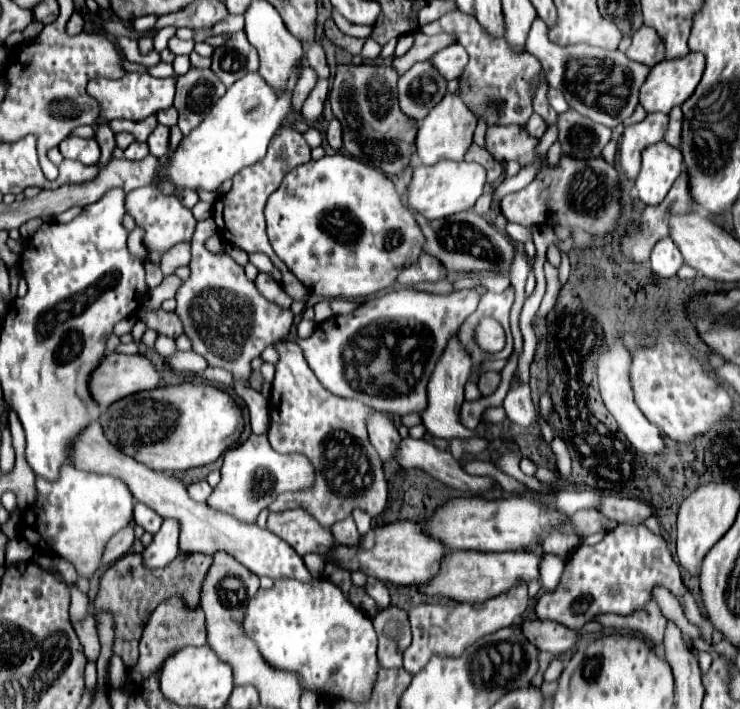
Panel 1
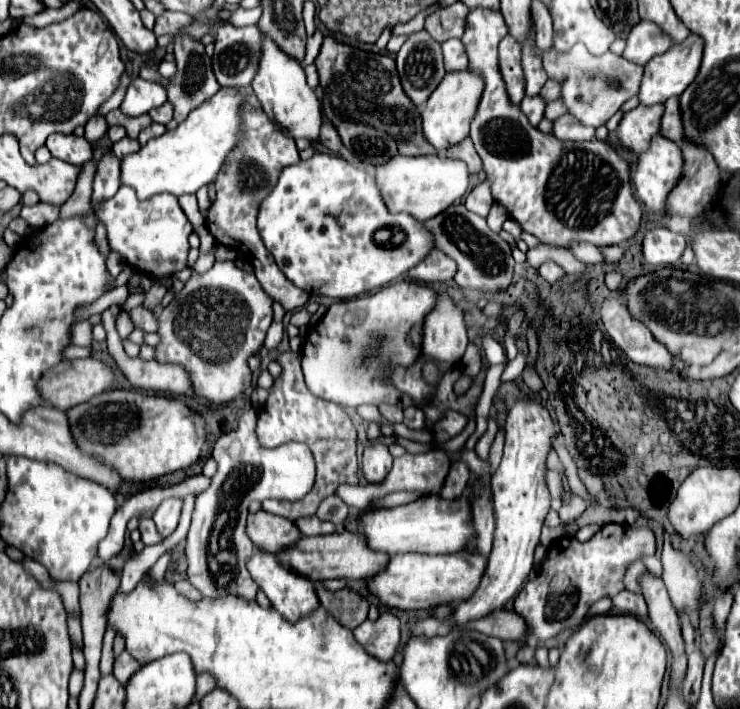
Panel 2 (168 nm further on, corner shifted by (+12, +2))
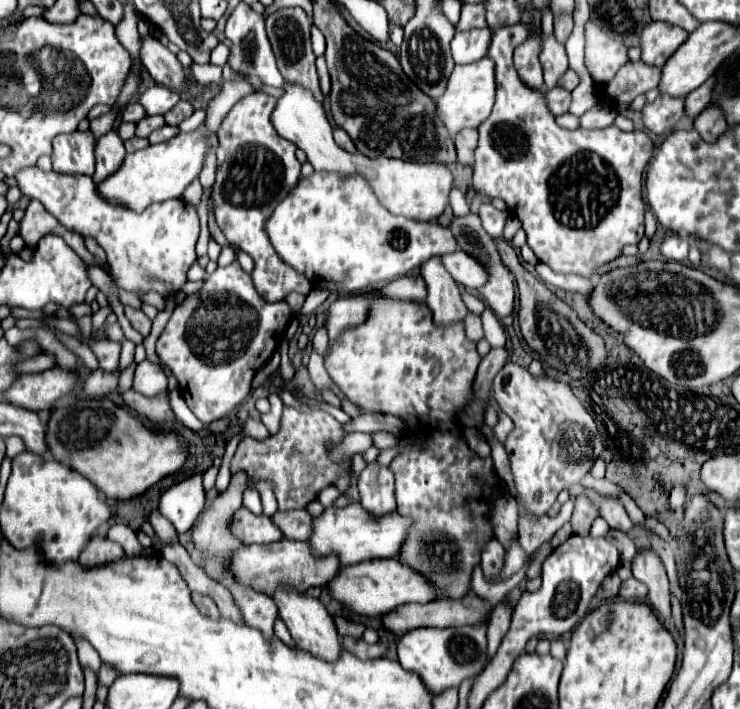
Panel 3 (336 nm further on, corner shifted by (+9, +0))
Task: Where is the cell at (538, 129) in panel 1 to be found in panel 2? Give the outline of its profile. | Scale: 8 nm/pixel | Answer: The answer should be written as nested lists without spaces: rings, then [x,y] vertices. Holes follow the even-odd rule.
[[[526,97],[526,99],[520,103],[522,113],[528,117],[528,121],[530,121],[534,127],[538,127],[538,123],[542,121],[542,117],[544,117],[544,107],[546,107],[546,103],[542,101],[542,97]]]

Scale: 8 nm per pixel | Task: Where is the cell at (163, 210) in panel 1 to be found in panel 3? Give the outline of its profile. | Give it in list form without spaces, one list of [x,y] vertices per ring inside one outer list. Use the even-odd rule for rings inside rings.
[[[29,167],[19,171],[17,175],[19,181],[19,189],[23,195],[37,199],[43,203],[43,207],[67,229],[73,233],[79,233],[83,239],[85,237],[93,237],[103,251],[107,253],[107,263],[111,269],[111,279],[117,287],[131,291],[135,295],[143,295],[149,291],[157,291],[161,297],[169,299],[173,297],[185,283],[187,283],[187,271],[189,267],[195,263],[197,255],[195,255],[195,243],[199,237],[199,219],[197,219],[197,211],[193,205],[185,203],[183,199],[171,199],[171,201],[163,201],[163,203],[155,203],[151,207],[147,207],[141,215],[139,213],[131,213],[127,209],[115,207],[111,203],[107,203],[105,199],[99,197],[95,183],[91,177],[85,175],[59,175],[55,171],[41,171],[39,167]]]

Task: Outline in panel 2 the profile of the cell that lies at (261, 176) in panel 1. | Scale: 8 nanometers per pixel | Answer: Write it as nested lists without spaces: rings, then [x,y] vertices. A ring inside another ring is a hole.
[[[246,109],[244,111],[244,129],[248,129],[248,137],[244,139],[244,145],[240,145],[240,149],[234,149],[228,155],[222,175],[216,181],[216,199],[206,215],[206,227],[220,245],[226,245],[234,251],[246,253],[244,257],[250,259],[252,265],[256,267],[254,275],[260,281],[262,289],[274,301],[278,301],[286,311],[294,311],[294,309],[302,307],[310,295],[304,293],[302,289],[298,289],[296,285],[292,285],[280,273],[280,269],[276,269],[274,259],[270,257],[268,249],[264,247],[264,243],[258,235],[256,213],[258,213],[260,201],[270,193],[272,185],[276,185],[280,171],[284,167],[300,161],[300,155],[298,155],[294,139],[288,137],[286,133],[282,133],[280,127],[276,123],[272,123],[262,111]]]

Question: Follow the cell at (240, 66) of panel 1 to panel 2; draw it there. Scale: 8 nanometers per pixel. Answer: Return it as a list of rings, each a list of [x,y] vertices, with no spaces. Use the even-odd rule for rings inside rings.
[[[224,25],[214,43],[212,69],[222,87],[250,85],[260,61],[260,33],[256,25]]]

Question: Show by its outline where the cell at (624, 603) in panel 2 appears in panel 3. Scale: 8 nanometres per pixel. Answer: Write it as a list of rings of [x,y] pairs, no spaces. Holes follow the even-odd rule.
[[[631,577],[631,579],[627,579],[627,581],[621,583],[619,597],[627,599],[627,601],[645,601],[647,599],[647,587],[643,587],[641,581],[637,581],[635,577]]]

